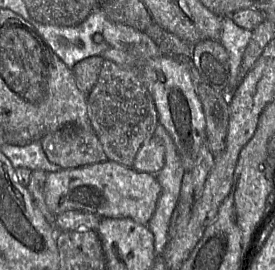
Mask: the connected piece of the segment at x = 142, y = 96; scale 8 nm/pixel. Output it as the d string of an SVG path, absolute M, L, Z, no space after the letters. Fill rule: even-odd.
M104 60L97 82L87 95L87 111L92 129L109 160L132 167L137 152L159 124L154 99L138 68Z

